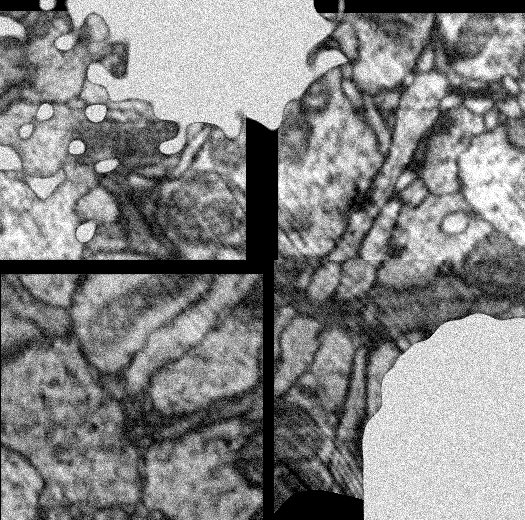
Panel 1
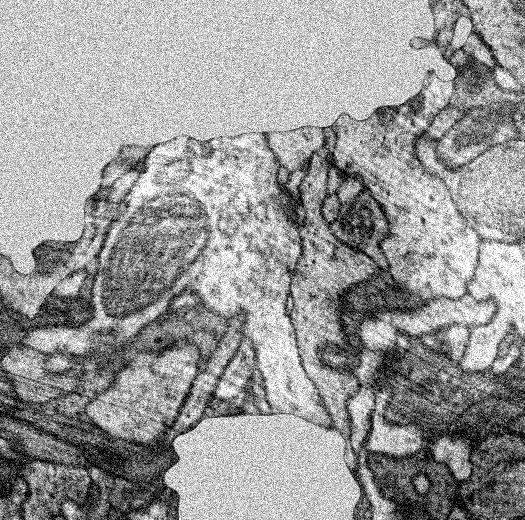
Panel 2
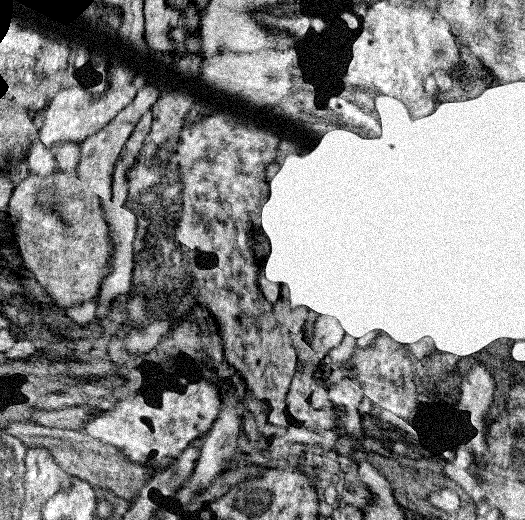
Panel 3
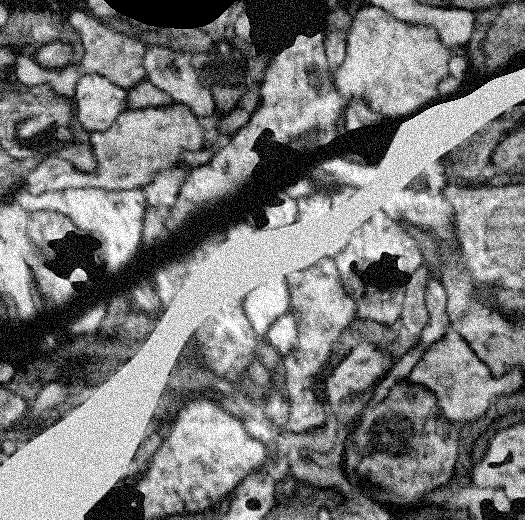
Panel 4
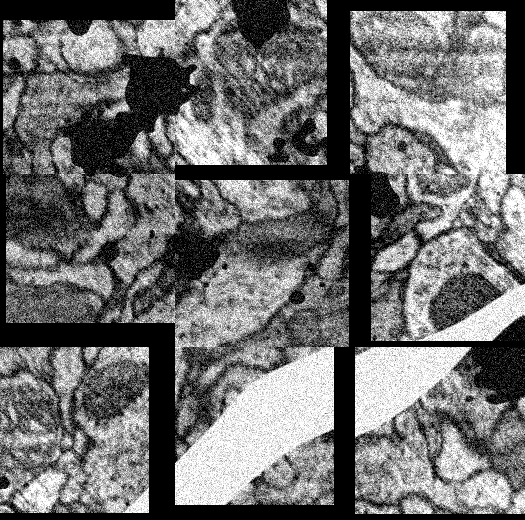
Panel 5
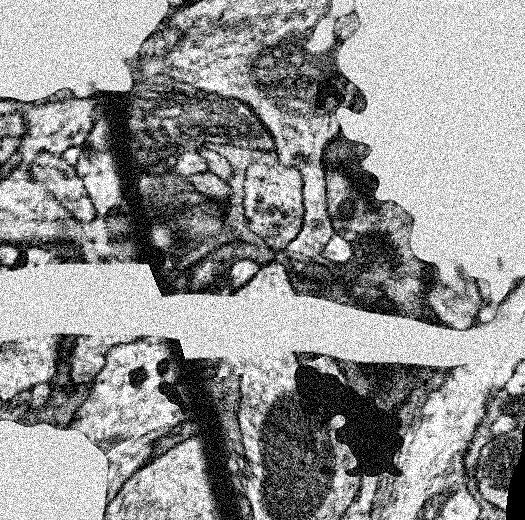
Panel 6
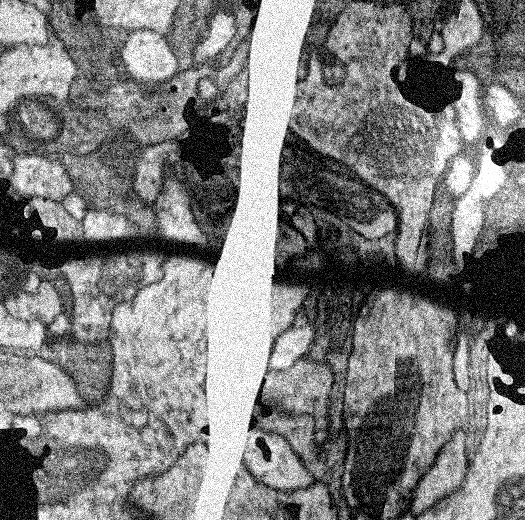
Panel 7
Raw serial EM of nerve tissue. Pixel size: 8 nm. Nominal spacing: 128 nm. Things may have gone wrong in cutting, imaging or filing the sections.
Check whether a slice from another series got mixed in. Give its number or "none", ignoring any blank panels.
none

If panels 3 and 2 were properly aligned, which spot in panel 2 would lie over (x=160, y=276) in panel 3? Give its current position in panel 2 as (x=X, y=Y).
(x=140, y=255)

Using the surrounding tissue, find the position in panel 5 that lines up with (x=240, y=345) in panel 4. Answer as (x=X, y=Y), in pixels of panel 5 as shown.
(x=288, y=249)

